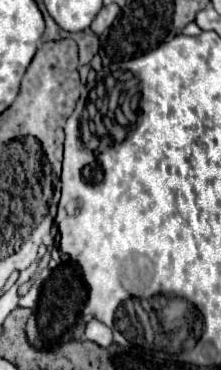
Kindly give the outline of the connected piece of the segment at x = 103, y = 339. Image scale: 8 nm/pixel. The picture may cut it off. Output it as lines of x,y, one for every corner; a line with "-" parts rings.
89,320
85,326
85,338
107,348
113,342
113,334
109,332
109,328
105,328
105,324
97,322
97,320

